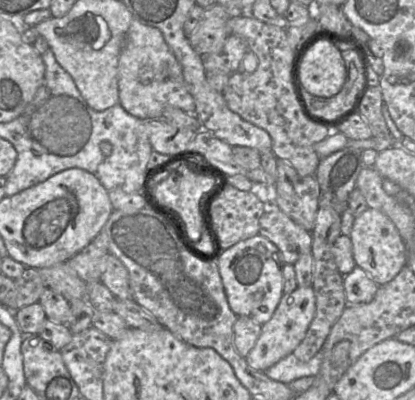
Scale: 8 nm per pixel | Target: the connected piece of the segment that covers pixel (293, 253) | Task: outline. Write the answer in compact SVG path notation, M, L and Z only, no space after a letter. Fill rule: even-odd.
M266 204L266 212L259 221L259 235L277 247L280 264L295 264L301 257L311 254L311 232L295 223L275 204Z

